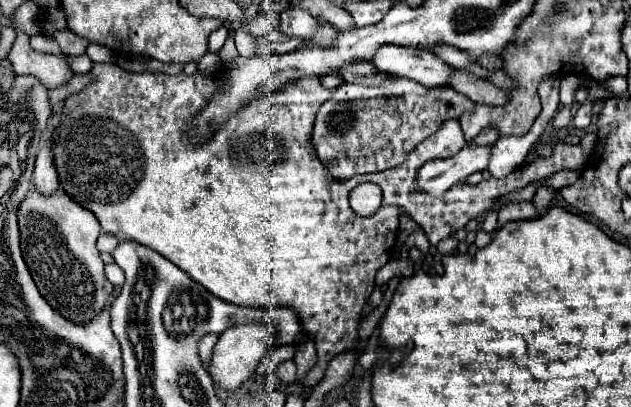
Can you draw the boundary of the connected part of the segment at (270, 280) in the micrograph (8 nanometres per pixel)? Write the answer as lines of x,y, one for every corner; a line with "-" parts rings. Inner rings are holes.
95,64
91,76
95,82
65,100
65,108
59,114
59,126
55,128
53,118
43,132
43,138
53,140
55,164
63,190
83,208
91,210
105,232
121,232
123,238
153,248
217,298
251,308
291,308
313,340
319,356
317,368
301,378
299,384
303,388
317,386
325,376
327,364
337,354
357,346
359,314
375,288
377,270
389,260
401,214
413,218
427,234
431,246
435,246
453,230
465,228
471,218
481,216
503,192
551,178
559,170
579,172
585,164
581,146
563,144
559,140
553,156
535,160
503,180
491,176
487,184
477,186
457,182
443,198
429,198
429,194
417,194
417,190
413,190
413,186
417,186
417,170
433,158
457,154
467,144
457,120
447,120
431,138
423,140
399,168
341,182
325,170
311,144
315,114
319,106
331,98
331,90
323,88
317,78
303,78
273,96
255,98
239,114
227,120
209,142
195,148
183,140
183,124
195,116
195,94
205,94
205,76
199,72
193,76
183,72
175,76
151,72
135,74
115,64
-
361,182
379,184
383,190
381,210
369,218
357,216
349,206
349,192

